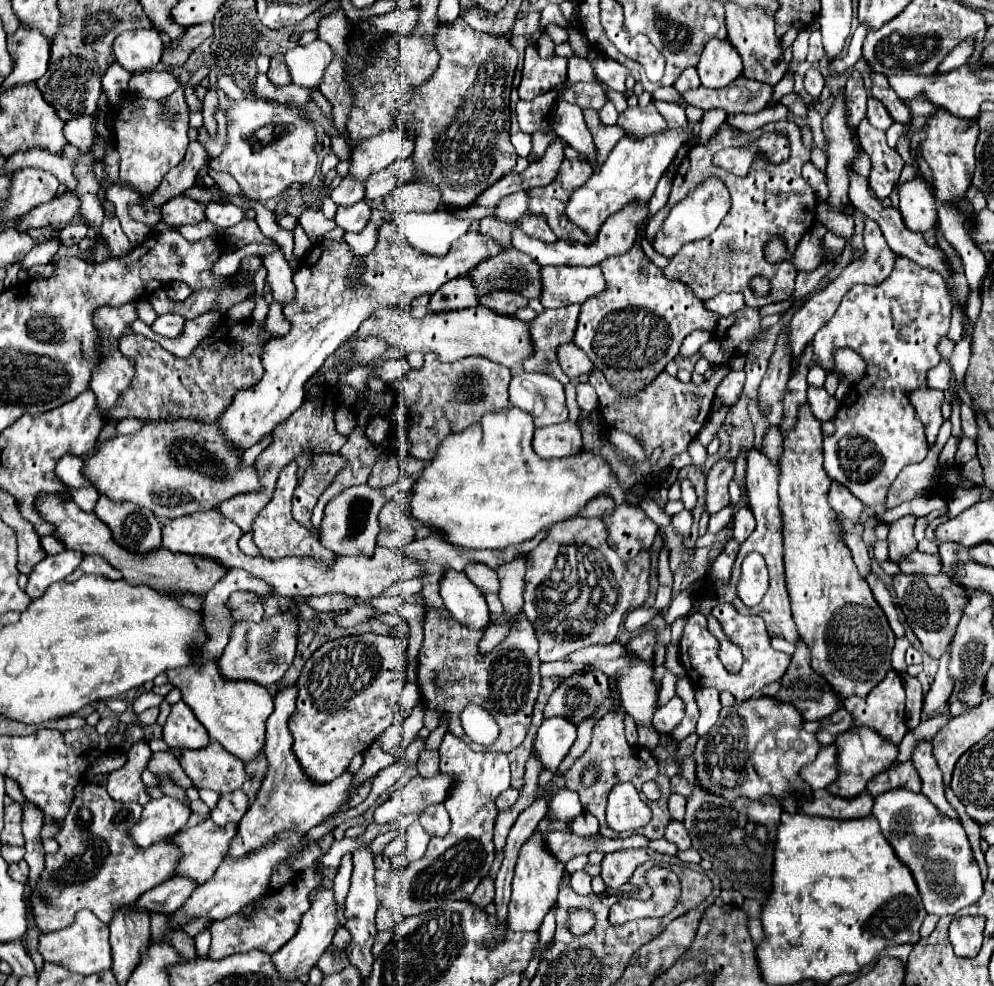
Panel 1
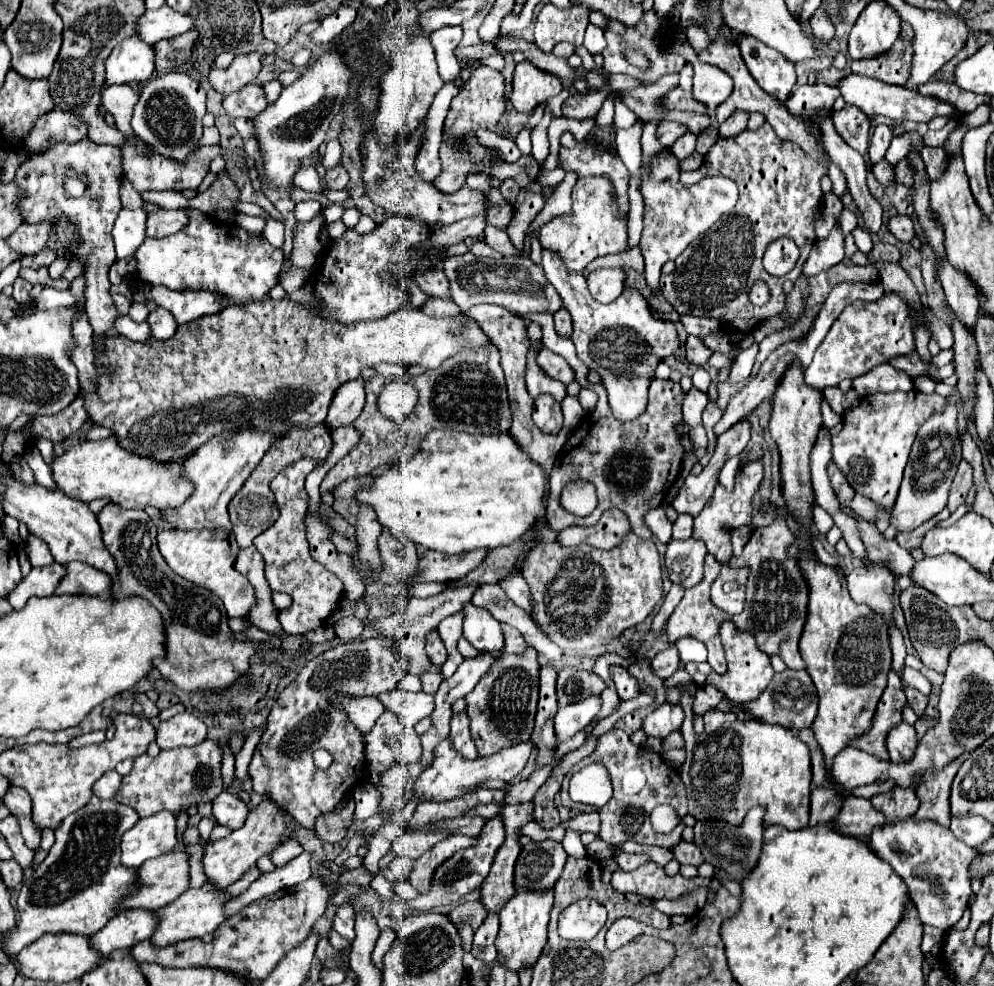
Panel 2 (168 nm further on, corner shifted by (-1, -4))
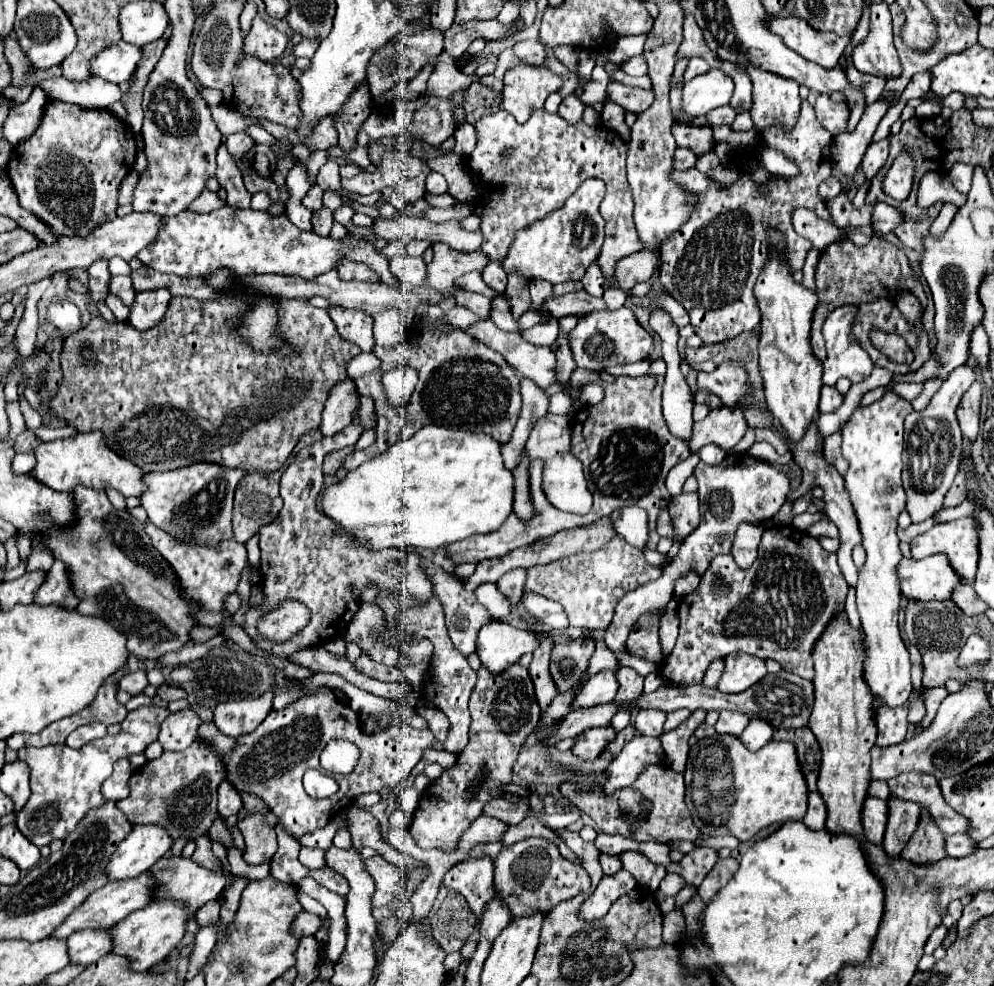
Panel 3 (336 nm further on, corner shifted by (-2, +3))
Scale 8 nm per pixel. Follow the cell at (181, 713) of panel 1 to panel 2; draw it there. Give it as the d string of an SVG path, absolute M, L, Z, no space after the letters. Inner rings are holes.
M182 712L162 722L156 732L156 742L160 748L180 748L196 746L196 742L206 740L206 724L192 712Z

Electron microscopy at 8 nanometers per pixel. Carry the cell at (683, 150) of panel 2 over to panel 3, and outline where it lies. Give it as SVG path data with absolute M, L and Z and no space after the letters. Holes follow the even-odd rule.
M677 149L673 155L673 167L677 171L689 171L695 167L695 163L697 163L697 157L693 155L691 149Z

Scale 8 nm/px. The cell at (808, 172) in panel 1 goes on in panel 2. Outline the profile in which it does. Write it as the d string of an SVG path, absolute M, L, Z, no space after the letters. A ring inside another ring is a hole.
M858 226L851 232L851 235L853 236L855 244L860 251L869 253L870 250L872 250L873 242L867 230Z

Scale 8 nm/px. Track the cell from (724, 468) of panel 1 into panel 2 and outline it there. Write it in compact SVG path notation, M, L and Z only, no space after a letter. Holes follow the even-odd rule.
M752 462L752 464L746 464L738 470L738 476L736 476L736 486L734 486L734 492L728 494L722 486L718 486L712 494L712 498L708 500L708 504L704 506L702 514L696 516L694 520L694 538L700 538L706 542L708 546L708 552L716 556L716 560L720 562L728 562L732 558L732 546L730 546L730 534L724 532L724 526L730 526L730 528L740 528L740 526L746 526L750 524L750 500L756 492L756 488L760 486L760 480L762 480L762 464L758 462Z

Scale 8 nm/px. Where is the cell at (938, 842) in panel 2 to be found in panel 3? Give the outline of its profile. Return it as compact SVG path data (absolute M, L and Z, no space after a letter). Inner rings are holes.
M951 901L949 903L949 909L947 909L945 917L943 917L943 925L949 929L953 923L957 923L959 917L962 915L962 910L963 905L961 905L961 901Z

